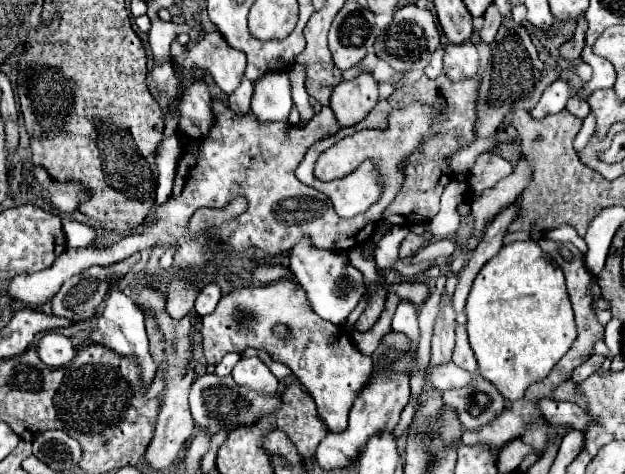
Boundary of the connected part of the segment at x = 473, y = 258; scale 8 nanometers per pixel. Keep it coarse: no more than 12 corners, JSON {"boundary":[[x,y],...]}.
{"boundary":[[518,202],[504,208],[486,228],[458,274],[452,296],[456,324],[466,324],[466,298],[480,268],[502,248]]}

